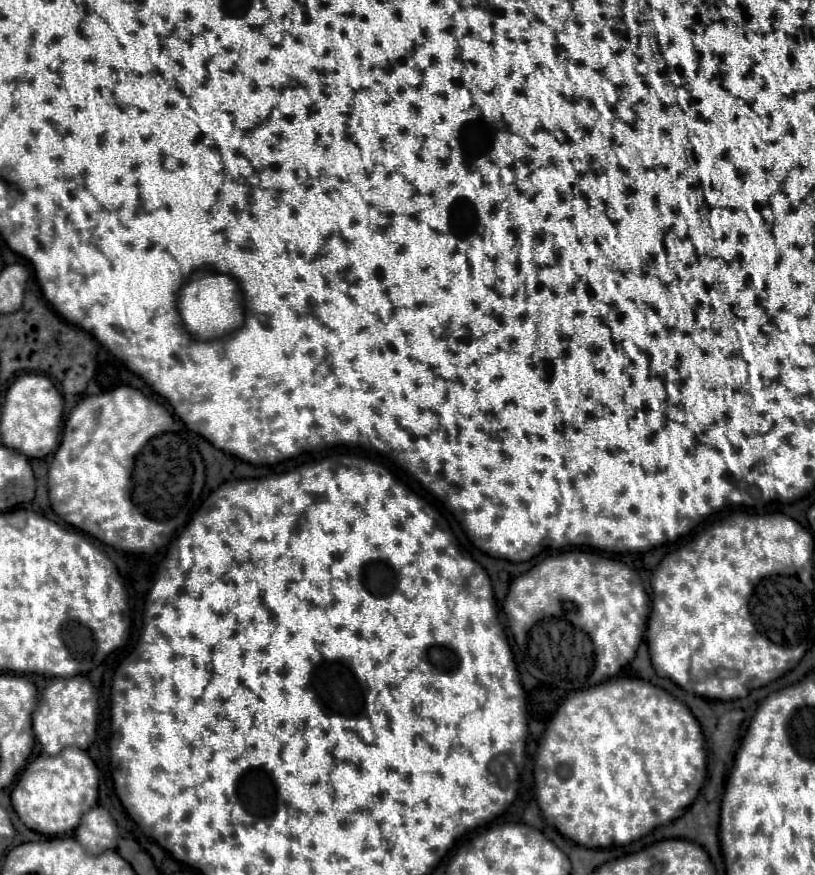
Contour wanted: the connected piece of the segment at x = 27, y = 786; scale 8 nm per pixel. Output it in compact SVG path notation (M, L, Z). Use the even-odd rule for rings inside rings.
M67 748L59 756L43 754L25 768L11 792L11 802L27 828L47 836L71 834L81 816L97 804L97 766L79 748Z

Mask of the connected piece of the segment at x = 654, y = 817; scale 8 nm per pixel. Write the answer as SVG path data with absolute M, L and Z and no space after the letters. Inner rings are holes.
M611 678L561 704L539 743L534 768L539 808L551 826L581 846L615 848L685 814L707 774L705 738L691 710L665 690L639 678ZM561 766L569 768L567 778L559 776Z

